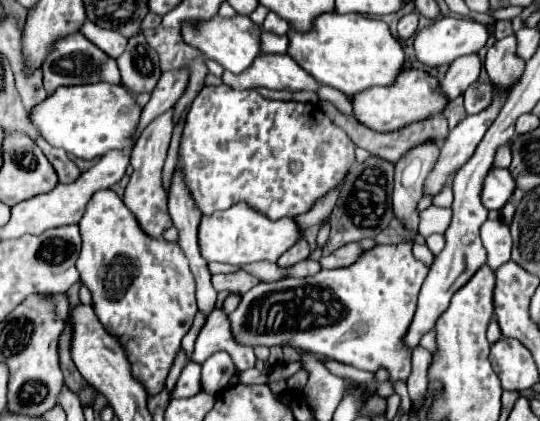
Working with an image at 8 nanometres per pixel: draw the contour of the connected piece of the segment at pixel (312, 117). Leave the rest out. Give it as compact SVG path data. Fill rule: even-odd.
M219 85L219 87L205 87L199 97L195 99L195 103L189 109L187 121L185 121L185 131L181 137L181 149L179 149L179 157L183 161L183 173L185 173L185 181L187 187L197 203L197 207L201 209L203 215L211 215L215 211L221 209L229 209L231 205L245 201L251 207L255 207L257 211L265 213L269 219L281 219L281 217L295 217L299 213L305 213L311 209L311 205L323 197L329 189L337 187L341 183L341 179L345 177L345 173L351 169L351 165L355 163L355 143L347 137L347 133L343 133L341 127L337 127L317 105L313 103L299 103L299 101L271 101L271 99L263 99L255 89L229 89L227 85Z

